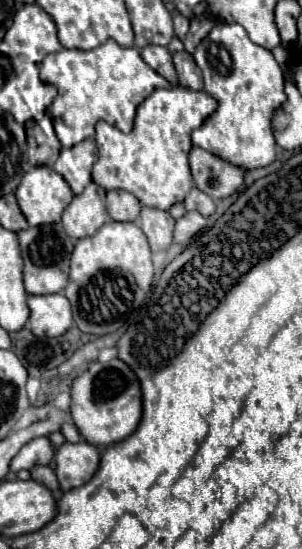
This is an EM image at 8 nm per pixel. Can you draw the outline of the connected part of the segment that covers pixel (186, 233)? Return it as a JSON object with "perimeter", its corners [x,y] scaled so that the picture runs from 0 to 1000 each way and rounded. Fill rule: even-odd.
{"perimeter":[[[616,386],[596,401],[583,401],[576,441],[616,444],[616,441],[629,441],[629,434],[642,426],[656,426],[675,415],[682,415],[682,397],[669,390],[656,390],[656,386]]]}

